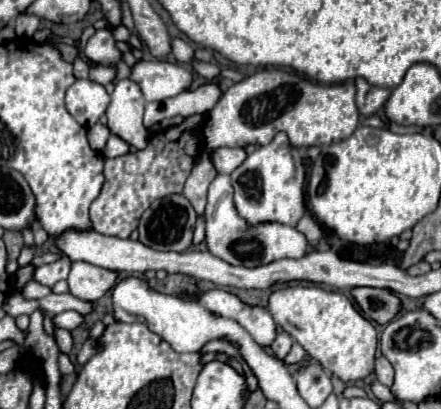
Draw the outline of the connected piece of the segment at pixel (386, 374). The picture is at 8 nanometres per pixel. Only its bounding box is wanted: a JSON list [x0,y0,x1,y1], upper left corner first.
[376,356,394,386]

